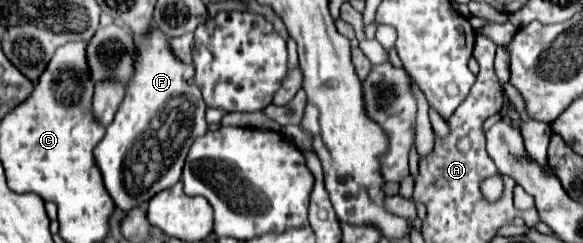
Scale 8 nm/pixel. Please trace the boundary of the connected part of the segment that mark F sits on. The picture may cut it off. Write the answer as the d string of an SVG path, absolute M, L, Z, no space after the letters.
M157 27L151 37L147 35L147 39L139 43L139 47L143 47L143 51L139 51L135 83L127 87L113 123L107 127L103 141L93 151L105 189L113 203L123 211L135 207L147 209L147 203L155 193L173 187L181 177L189 147L207 131L207 107L199 89L189 85L193 65L183 65L175 55L171 55L167 37L159 33Z

